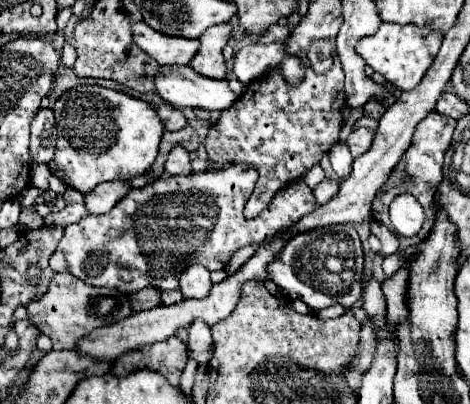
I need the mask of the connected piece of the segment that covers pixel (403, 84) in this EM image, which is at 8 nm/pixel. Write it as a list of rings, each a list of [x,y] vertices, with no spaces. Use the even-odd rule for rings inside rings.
[[[382,23],[380,29],[374,35],[368,35],[358,41],[356,53],[366,61],[372,71],[378,71],[386,83],[392,83],[400,91],[414,89],[424,73],[430,69],[438,49],[442,43],[442,35],[438,31],[432,31],[428,37],[422,37],[422,29],[416,25],[396,25],[396,23]]]

